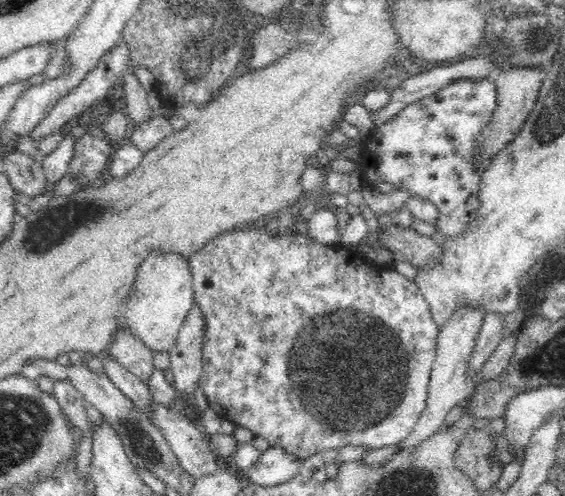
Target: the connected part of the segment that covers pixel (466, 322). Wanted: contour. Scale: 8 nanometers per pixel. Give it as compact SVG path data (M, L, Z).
M460 306L441 327L437 339L437 356L433 363L429 382L427 404L412 433L398 443L400 450L416 447L419 443L427 440L439 430L440 426L444 425L444 417L448 415L450 409L472 395L474 390L468 386L470 380L466 371L468 371L468 359L472 357L472 349L476 345L485 314L480 308Z

